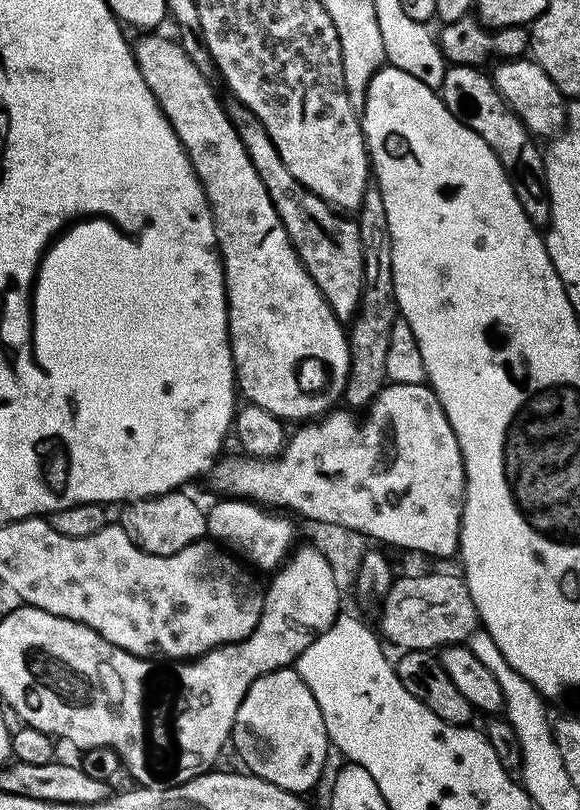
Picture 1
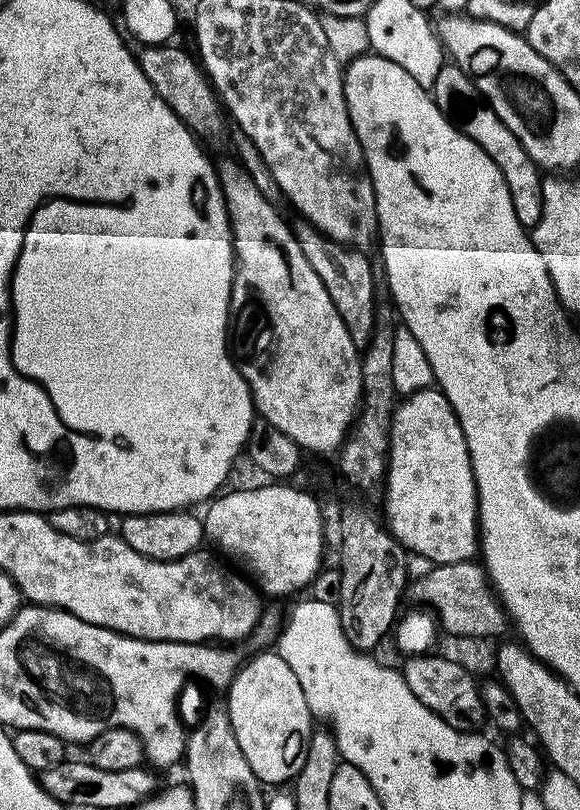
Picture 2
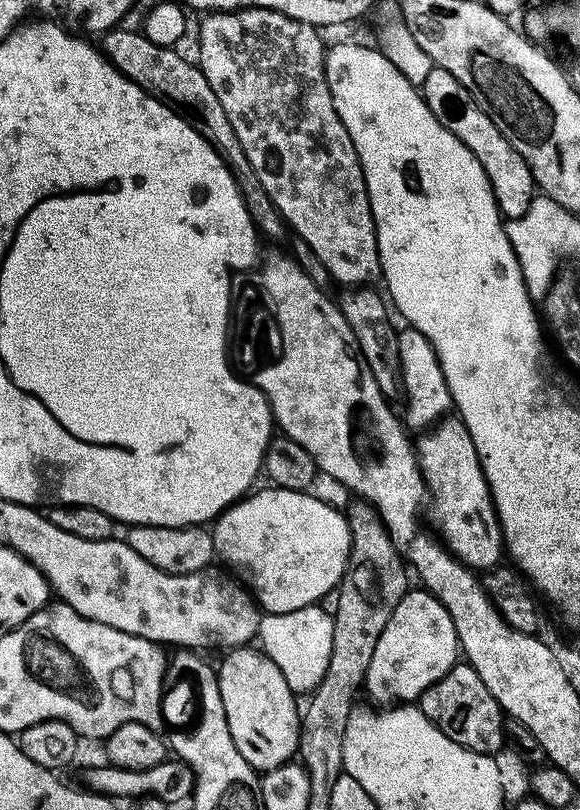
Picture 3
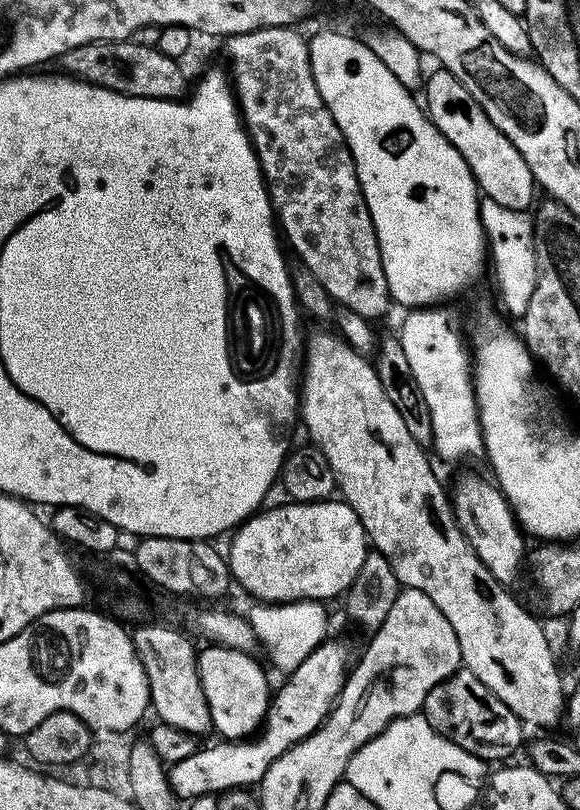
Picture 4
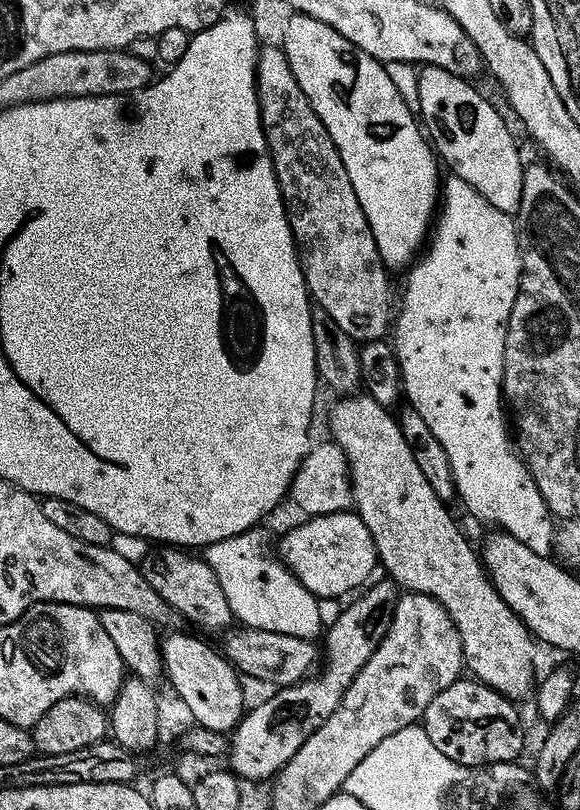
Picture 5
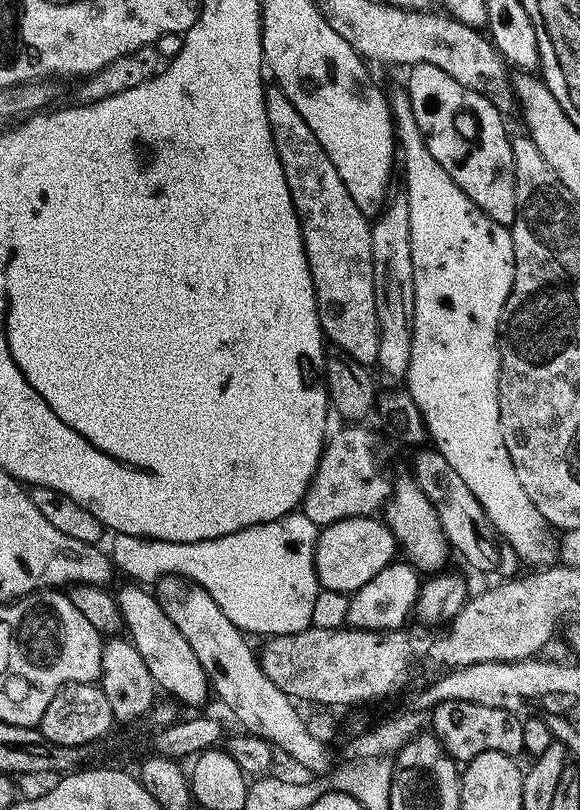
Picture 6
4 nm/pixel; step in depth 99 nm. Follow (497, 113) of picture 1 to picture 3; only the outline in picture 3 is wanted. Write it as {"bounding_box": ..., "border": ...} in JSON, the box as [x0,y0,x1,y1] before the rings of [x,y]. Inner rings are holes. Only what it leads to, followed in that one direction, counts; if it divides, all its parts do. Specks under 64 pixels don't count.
{"bounding_box":[422,66,534,221],"border":[[[435,66],[422,85],[422,95],[426,106],[430,106],[430,114],[434,114],[434,118],[438,118],[438,122],[442,122],[442,126],[446,126],[446,130],[450,130],[454,138],[458,138],[458,142],[466,145],[470,154],[478,158],[478,162],[482,162],[482,170],[486,170],[486,178],[490,178],[490,186],[494,190],[501,217],[505,221],[522,218],[534,195],[532,171],[530,166],[526,166],[522,154],[518,154],[518,150],[510,146],[502,130],[494,126],[490,114],[486,114],[484,105],[472,97],[470,90],[466,90],[466,86],[462,86],[462,82],[458,82],[458,78],[450,74],[450,70]]]}

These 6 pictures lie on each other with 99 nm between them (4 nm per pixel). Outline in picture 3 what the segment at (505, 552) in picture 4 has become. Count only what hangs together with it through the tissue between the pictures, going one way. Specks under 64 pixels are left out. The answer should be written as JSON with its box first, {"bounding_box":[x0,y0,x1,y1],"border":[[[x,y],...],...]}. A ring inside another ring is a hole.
{"bounding_box":[415,414,505,570],"border":[[[456,414],[445,415],[441,420],[444,421],[437,428],[430,429],[421,438],[420,444],[418,440],[415,445],[420,473],[424,475],[424,487],[430,497],[430,508],[432,504],[432,520],[437,528],[435,531],[444,547],[461,564],[466,564],[473,570],[491,570],[501,563],[500,552],[502,556],[505,551],[504,533],[500,531],[500,520],[496,517],[496,506],[492,503],[492,491],[489,490],[484,477],[474,438],[470,438],[470,430],[466,430],[464,421]]]}

